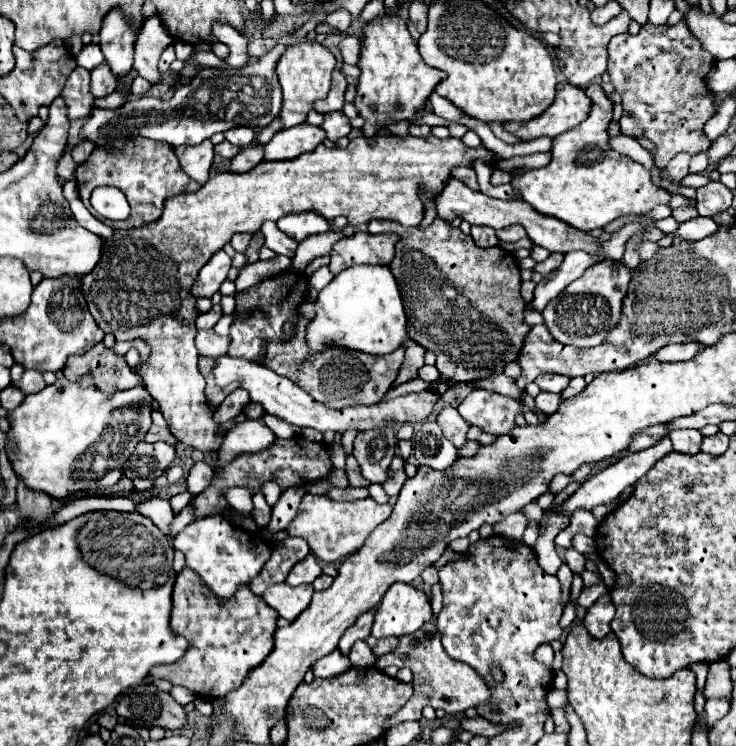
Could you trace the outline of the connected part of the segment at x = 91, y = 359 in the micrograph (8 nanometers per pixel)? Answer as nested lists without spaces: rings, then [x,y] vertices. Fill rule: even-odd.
[[[102,342],[92,346],[82,356],[70,356],[64,368],[68,380],[80,380],[84,374],[92,374],[96,386],[108,394],[134,388],[140,380],[138,372],[132,370],[124,356],[118,356],[112,348],[106,348]]]

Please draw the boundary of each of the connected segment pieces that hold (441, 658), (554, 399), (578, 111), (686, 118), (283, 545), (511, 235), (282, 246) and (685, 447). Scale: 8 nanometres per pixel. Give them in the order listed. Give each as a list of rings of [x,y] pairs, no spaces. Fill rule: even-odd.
[[[426,622],[418,632],[402,636],[398,646],[394,648],[394,652],[380,656],[376,660],[376,664],[394,664],[398,668],[410,668],[412,676],[414,676],[412,678],[414,694],[394,716],[390,716],[390,720],[386,720],[388,730],[406,720],[420,720],[424,706],[444,708],[448,714],[460,714],[466,708],[486,704],[488,696],[490,696],[490,690],[482,676],[478,676],[470,666],[452,660],[444,652],[444,648],[440,644],[440,632],[436,628],[436,622]]]
[[[540,392],[535,398],[536,406],[548,416],[554,414],[562,402],[559,394],[549,392]]]
[[[560,82],[556,90],[556,100],[546,112],[530,122],[506,122],[504,130],[514,134],[518,140],[534,140],[540,136],[558,136],[580,122],[590,114],[592,100],[578,86]]]
[[[680,20],[678,24],[670,26],[654,26],[646,22],[636,36],[632,34],[618,34],[608,44],[610,60],[608,60],[608,72],[612,78],[612,84],[616,92],[622,96],[622,118],[620,128],[624,136],[644,136],[656,146],[654,162],[660,170],[666,168],[666,164],[680,152],[688,152],[690,156],[696,156],[698,152],[704,152],[710,148],[710,138],[704,134],[706,120],[716,112],[716,96],[708,90],[704,78],[712,68],[714,56],[690,36],[690,28],[686,28],[686,22]]]
[[[286,536],[284,540],[276,540],[272,544],[270,560],[264,564],[262,572],[250,582],[250,590],[254,594],[262,596],[268,586],[284,582],[286,576],[288,576],[288,572],[290,572],[290,568],[296,562],[304,560],[306,554],[310,554],[310,546],[302,538]]]
[[[510,226],[510,228],[504,228],[504,230],[496,230],[496,236],[502,242],[516,242],[516,240],[526,236],[526,230],[522,226]]]
[[[276,222],[270,224],[262,224],[262,234],[266,238],[266,246],[270,250],[274,250],[276,254],[284,254],[288,258],[294,258],[298,244],[294,240],[290,240],[290,236],[284,236],[280,232],[280,228],[276,226]]]
[[[672,430],[668,438],[674,444],[674,452],[682,454],[698,454],[700,444],[702,444],[702,434],[698,430]]]

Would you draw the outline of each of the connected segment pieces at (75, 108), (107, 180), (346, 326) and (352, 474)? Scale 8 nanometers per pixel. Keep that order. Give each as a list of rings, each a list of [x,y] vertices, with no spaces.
[[[78,66],[78,68],[68,76],[68,82],[66,82],[64,90],[62,90],[62,98],[66,100],[66,108],[68,108],[70,120],[86,118],[86,116],[90,114],[94,96],[90,94],[88,86],[90,86],[88,70]]]
[[[142,138],[140,140],[126,140],[126,146],[122,150],[94,148],[90,158],[76,168],[76,184],[78,184],[80,200],[96,218],[98,218],[98,212],[90,206],[90,194],[94,188],[114,186],[124,192],[124,196],[132,208],[132,214],[122,222],[106,220],[108,226],[124,228],[124,230],[138,228],[138,226],[150,224],[152,220],[158,220],[158,216],[162,216],[164,200],[180,194],[188,182],[190,182],[190,178],[180,168],[174,148],[170,148],[170,144],[162,144],[156,140],[142,140]]]
[[[350,266],[318,292],[316,316],[308,324],[306,340],[312,352],[322,348],[346,348],[384,356],[402,346],[406,332],[404,304],[388,266]]]
[[[354,456],[346,458],[346,476],[348,476],[350,486],[354,486],[354,488],[370,486],[370,482],[360,474],[360,468],[358,468],[358,462],[354,460]]]

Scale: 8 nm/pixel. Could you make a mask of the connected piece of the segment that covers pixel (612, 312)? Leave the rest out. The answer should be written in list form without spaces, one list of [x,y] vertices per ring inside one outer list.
[[[598,262],[590,266],[562,296],[554,298],[544,310],[544,324],[550,330],[550,334],[562,342],[572,344],[578,348],[592,348],[604,342],[610,328],[614,328],[620,320],[620,308],[622,298],[626,296],[626,288],[630,282],[630,268],[626,268],[622,262]]]

